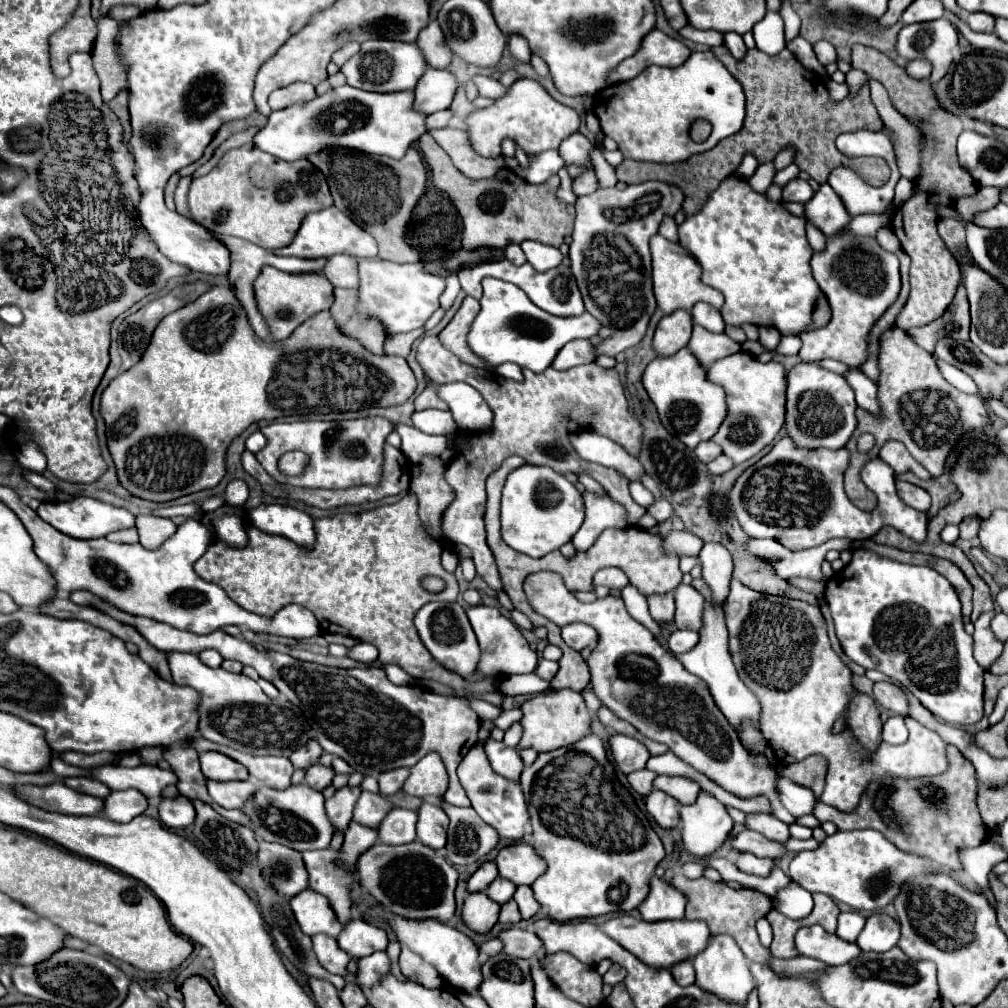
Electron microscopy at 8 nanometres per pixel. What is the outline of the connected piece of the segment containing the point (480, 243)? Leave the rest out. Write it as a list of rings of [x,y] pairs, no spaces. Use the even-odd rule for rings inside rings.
[[[425,134],[419,140],[419,146],[423,148],[425,160],[431,168],[431,178],[437,188],[449,194],[455,208],[459,210],[463,218],[463,248],[475,250],[475,248],[505,248],[507,244],[521,244],[525,240],[537,240],[551,246],[561,246],[565,236],[571,236],[573,232],[573,220],[575,220],[575,208],[571,204],[563,204],[555,198],[555,190],[559,186],[559,176],[551,176],[547,182],[535,186],[527,184],[515,174],[503,168],[501,172],[507,172],[507,176],[495,176],[489,180],[471,180],[465,174],[461,174],[449,154],[433,140],[431,134]]]

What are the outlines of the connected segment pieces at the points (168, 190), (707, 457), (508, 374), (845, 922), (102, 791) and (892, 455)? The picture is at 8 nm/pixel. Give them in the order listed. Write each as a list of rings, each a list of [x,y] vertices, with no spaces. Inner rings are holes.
[[[173,174],[165,186],[165,204],[167,208],[175,210],[175,202],[173,202],[173,194],[175,194],[175,188],[177,188],[177,182],[179,182],[179,174]]]
[[[709,440],[709,442],[701,442],[701,444],[695,448],[695,454],[697,454],[699,460],[703,460],[703,462],[711,462],[711,460],[715,460],[721,452],[723,452],[723,450],[721,450],[719,444],[715,444],[713,440]]]
[[[503,364],[499,368],[495,368],[495,372],[503,378],[509,378],[509,380],[523,380],[523,374],[521,374],[521,368],[517,364]]]
[[[847,912],[847,914],[841,914],[839,916],[839,926],[837,926],[837,934],[843,938],[843,940],[849,940],[849,942],[855,942],[859,932],[863,930],[865,926],[865,916],[859,914],[859,912]]]
[[[75,776],[75,778],[65,778],[65,784],[77,792],[85,792],[97,798],[107,798],[111,794],[111,788],[107,788],[103,782],[87,776]]]
[[[887,442],[881,452],[879,452],[879,458],[883,462],[887,462],[895,474],[903,474],[903,472],[913,472],[915,476],[923,478],[923,480],[929,480],[931,474],[907,452],[907,448],[901,444],[901,442]]]

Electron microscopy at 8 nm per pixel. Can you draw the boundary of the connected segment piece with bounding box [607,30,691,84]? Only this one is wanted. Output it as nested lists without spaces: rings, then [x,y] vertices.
[[[651,30],[643,40],[639,52],[627,60],[623,60],[611,74],[609,84],[625,82],[639,76],[647,66],[681,66],[691,56],[691,50],[679,40],[663,34],[661,30]]]

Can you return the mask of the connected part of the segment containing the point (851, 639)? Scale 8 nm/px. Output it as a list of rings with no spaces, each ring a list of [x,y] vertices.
[[[855,550],[853,560],[827,580],[825,600],[835,622],[835,634],[843,652],[865,670],[879,670],[897,680],[937,718],[947,724],[975,724],[983,718],[983,674],[975,662],[973,642],[963,630],[961,604],[955,588],[939,572],[927,566],[903,564],[871,550]]]

